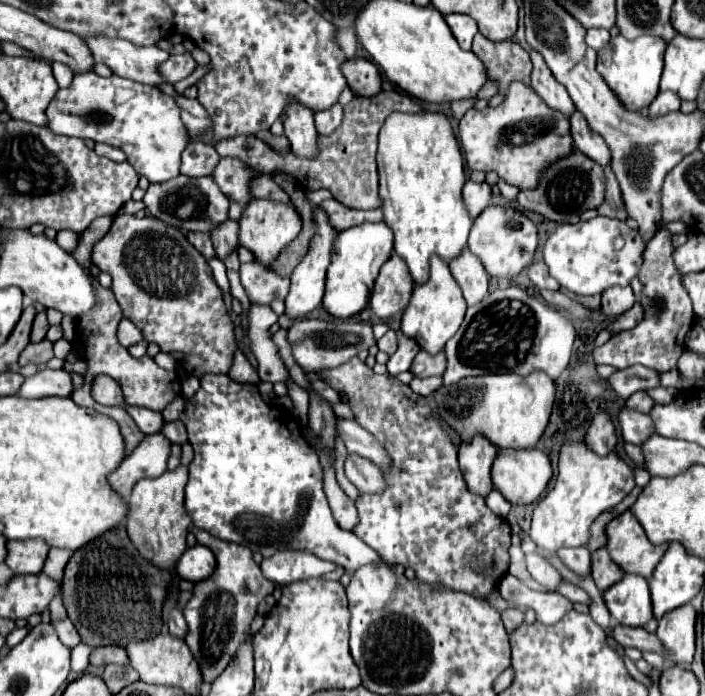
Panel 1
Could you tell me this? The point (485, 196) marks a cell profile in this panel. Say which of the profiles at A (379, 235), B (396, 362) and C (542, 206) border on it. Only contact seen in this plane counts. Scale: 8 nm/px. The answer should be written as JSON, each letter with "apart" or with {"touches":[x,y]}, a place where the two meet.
{"A":"apart","B":"apart","C":"apart"}

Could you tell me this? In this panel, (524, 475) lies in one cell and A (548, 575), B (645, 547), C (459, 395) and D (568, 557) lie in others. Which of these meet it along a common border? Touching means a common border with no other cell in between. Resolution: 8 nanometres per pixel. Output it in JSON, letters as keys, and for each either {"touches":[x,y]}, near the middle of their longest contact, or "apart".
{"A":"apart","B":"apart","C":{"touches":[516,449]},"D":"apart"}

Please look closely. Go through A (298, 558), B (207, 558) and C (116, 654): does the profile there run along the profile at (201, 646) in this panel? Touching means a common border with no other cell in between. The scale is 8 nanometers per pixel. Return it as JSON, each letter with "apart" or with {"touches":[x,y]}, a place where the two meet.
{"A":{"touches":[264,576]},"B":{"touches":[215,561]},"C":"apart"}

